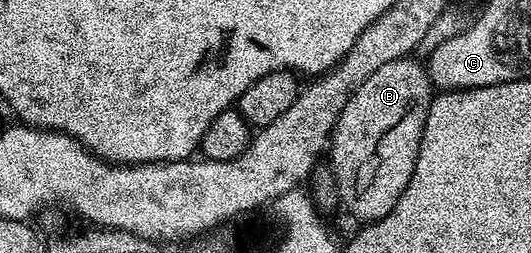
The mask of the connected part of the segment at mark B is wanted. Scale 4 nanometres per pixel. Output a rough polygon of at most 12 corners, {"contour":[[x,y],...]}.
{"contour":[[407,57],[332,130],[340,206],[386,217],[413,175],[434,88]]}

